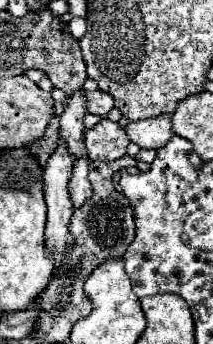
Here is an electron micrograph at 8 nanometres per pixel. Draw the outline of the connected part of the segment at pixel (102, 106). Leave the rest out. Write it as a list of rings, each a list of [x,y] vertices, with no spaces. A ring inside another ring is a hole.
[[[95,89],[95,91],[89,91],[89,93],[85,91],[85,95],[87,95],[87,111],[89,113],[105,117],[113,109],[113,99],[107,91]]]

